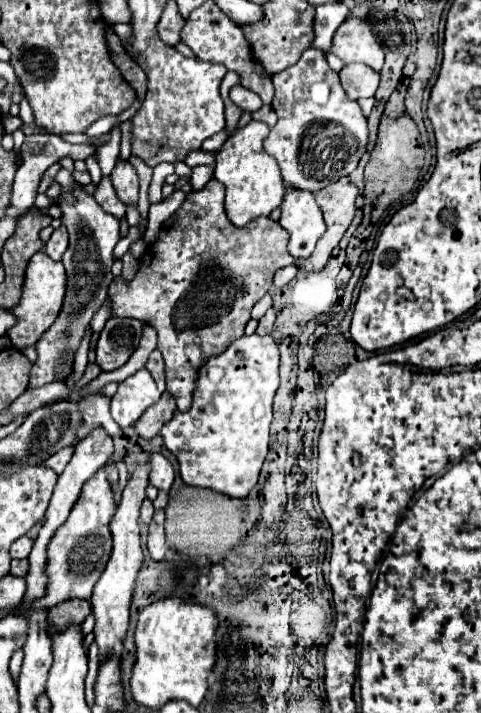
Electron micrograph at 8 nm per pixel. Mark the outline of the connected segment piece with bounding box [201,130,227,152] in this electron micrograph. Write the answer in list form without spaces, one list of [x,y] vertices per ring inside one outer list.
[[[223,130],[223,132],[207,138],[207,140],[203,142],[201,150],[205,150],[205,152],[217,152],[217,150],[221,150],[221,146],[223,146],[225,140],[227,140],[227,134],[225,134],[225,130]]]

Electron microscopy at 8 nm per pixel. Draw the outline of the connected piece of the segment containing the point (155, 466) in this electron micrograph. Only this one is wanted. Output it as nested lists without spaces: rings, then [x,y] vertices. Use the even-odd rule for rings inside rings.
[[[153,454],[151,460],[149,460],[149,464],[151,464],[149,482],[151,482],[157,490],[169,492],[173,480],[175,480],[175,470],[173,470],[171,462],[169,462],[165,456],[161,456],[161,454]]]

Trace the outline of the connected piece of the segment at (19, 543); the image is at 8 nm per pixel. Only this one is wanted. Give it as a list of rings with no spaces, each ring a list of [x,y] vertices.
[[[23,536],[23,538],[15,540],[15,544],[11,544],[11,552],[9,554],[11,554],[11,558],[21,560],[21,558],[27,558],[29,556],[31,548],[33,548],[33,540],[27,538],[27,536]]]

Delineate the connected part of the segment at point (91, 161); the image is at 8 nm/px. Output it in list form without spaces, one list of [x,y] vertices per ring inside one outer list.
[[[95,154],[91,155],[85,160],[88,172],[91,175],[92,182],[94,184],[99,184],[102,178],[100,166],[95,158]]]

